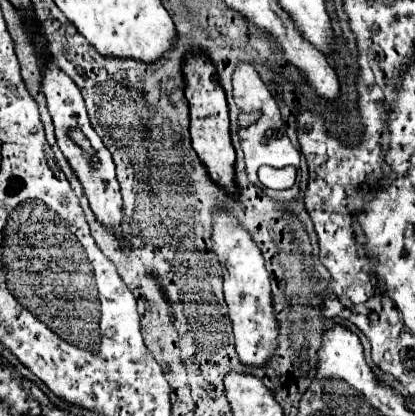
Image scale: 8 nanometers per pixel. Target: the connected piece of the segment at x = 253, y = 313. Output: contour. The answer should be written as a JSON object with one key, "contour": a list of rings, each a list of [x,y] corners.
{"contour":[[[224,211],[214,217],[214,233],[212,233],[214,249],[224,273],[224,297],[230,309],[230,321],[234,327],[236,353],[242,365],[250,367],[268,367],[268,361],[274,357],[278,349],[280,323],[274,315],[272,291],[270,291],[270,275],[264,269],[264,259],[250,233],[246,233],[238,221]]]}

